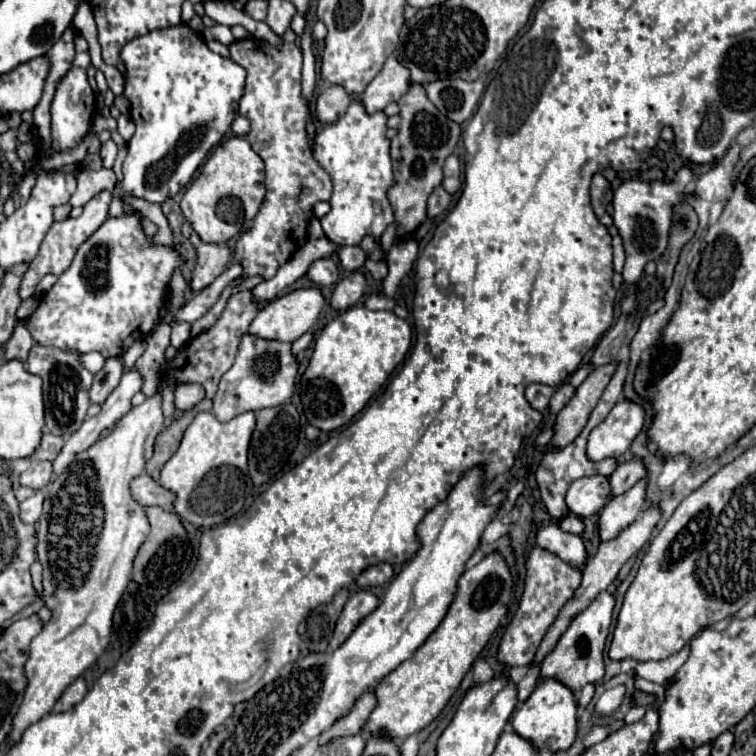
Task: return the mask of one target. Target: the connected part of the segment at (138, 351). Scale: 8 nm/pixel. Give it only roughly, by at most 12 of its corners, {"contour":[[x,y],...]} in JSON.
{"contour":[[136,341],[122,356],[132,367],[146,350],[146,341]]}

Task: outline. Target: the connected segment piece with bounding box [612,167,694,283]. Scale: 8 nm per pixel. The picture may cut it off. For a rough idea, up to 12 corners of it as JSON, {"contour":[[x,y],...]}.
{"contour":[[694,175],[624,181],[614,191],[614,225],[636,283],[666,245],[674,203]]}

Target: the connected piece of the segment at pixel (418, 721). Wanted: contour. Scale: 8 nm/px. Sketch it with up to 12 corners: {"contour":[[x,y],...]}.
{"contour":[[500,551],[466,569],[438,629],[374,687],[364,731],[444,709],[506,615]]}

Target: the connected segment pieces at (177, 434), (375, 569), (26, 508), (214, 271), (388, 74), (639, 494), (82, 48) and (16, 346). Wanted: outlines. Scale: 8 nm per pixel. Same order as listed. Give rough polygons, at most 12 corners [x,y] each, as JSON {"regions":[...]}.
{"regions":[[[212,399],[184,411],[156,437],[146,473],[158,481],[160,469],[174,455],[184,431],[200,411],[212,409]],[[388,563],[372,565],[356,579],[360,589],[378,587],[394,577]],[[36,491],[20,503],[20,519],[36,523],[42,515],[44,493]],[[196,233],[198,263],[190,289],[200,291],[228,269],[232,251],[224,243],[208,245]],[[390,57],[362,93],[368,113],[400,101],[410,71]],[[648,479],[608,501],[600,539],[616,537],[646,503]],[[76,35],[52,101],[58,151],[74,149],[94,117],[90,53]],[[18,321],[6,343],[6,359],[26,361],[32,335],[26,321]]]}

